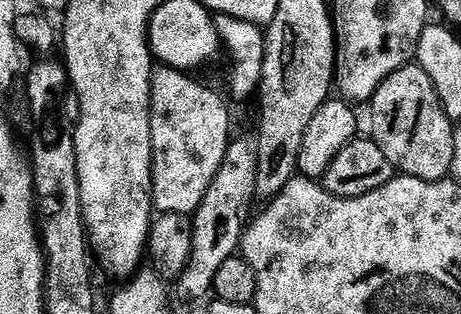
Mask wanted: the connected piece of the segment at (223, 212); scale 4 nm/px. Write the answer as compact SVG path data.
M234 133L229 140L229 147L223 156L223 164L219 164L219 172L211 180L199 208L192 215L191 225L193 227L193 243L191 244L191 256L189 266L179 279L179 286L185 290L205 290L212 291L215 274L219 268L231 257L238 253L241 244L241 235L247 225L245 213L249 210L253 198L257 194L257 140L252 133Z

